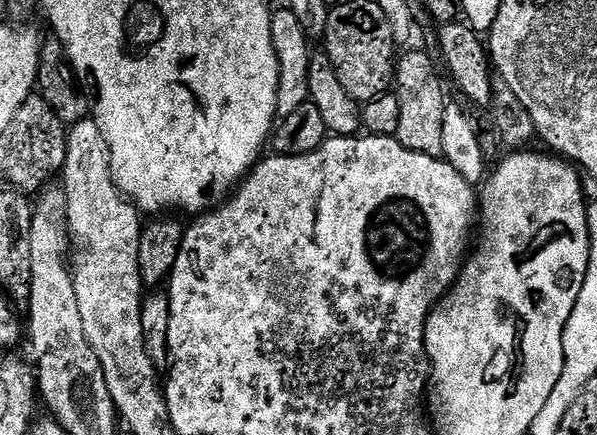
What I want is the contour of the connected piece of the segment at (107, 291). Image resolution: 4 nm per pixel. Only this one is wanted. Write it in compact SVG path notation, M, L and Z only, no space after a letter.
M82 117L72 123L67 137L69 147L65 157L63 189L67 195L69 224L74 235L85 241L85 263L81 271L76 271L75 285L77 299L83 316L85 331L93 351L99 356L106 378L116 380L120 374L129 374L129 382L141 382L149 374L149 365L154 363L145 344L143 320L143 279L141 276L141 236L143 233L143 214L126 195L117 189L113 180L113 160L110 157L109 145L101 125L92 117Z

